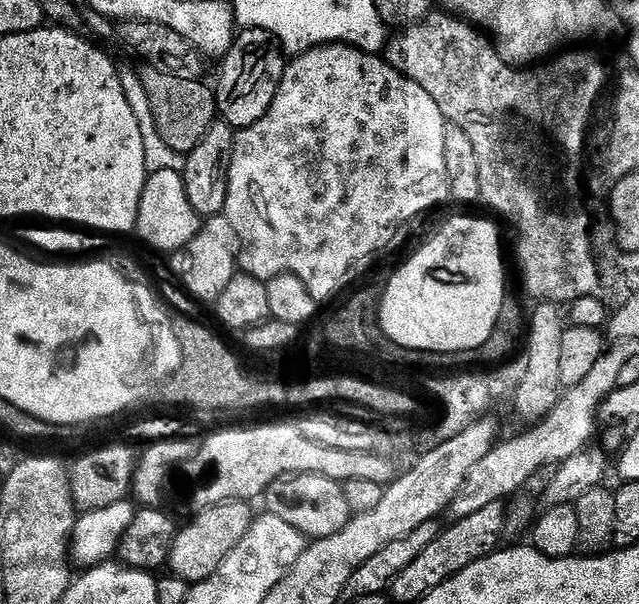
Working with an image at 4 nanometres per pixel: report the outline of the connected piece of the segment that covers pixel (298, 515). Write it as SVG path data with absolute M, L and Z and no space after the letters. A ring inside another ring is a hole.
M296 474L274 482L264 495L265 513L280 516L307 539L327 538L344 528L351 520L351 512L344 501L341 485L315 474Z

